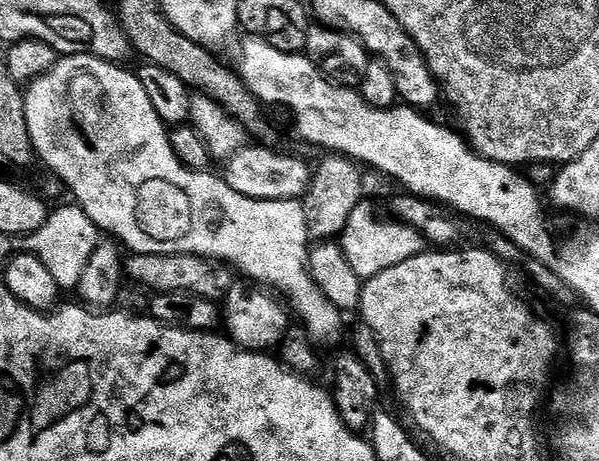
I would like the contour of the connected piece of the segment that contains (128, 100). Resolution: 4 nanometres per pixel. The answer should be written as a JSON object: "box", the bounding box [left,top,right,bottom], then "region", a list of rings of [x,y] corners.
{"box":[23,53,344,343],"region":[[[74,53],[61,56],[56,65],[50,67],[50,71],[46,71],[40,77],[33,79],[27,88],[23,90],[23,94],[26,127],[30,131],[35,156],[39,160],[41,157],[48,164],[45,166],[63,181],[65,190],[76,196],[73,197],[75,204],[86,211],[86,215],[94,222],[96,228],[115,238],[125,250],[132,253],[153,253],[154,255],[174,255],[175,253],[178,255],[198,255],[199,257],[208,257],[211,261],[219,261],[231,267],[239,276],[241,273],[244,276],[241,278],[247,279],[257,286],[267,287],[279,294],[281,298],[286,299],[291,312],[295,316],[297,313],[304,320],[301,321],[303,328],[307,329],[313,341],[323,343],[323,341],[334,340],[339,335],[340,328],[344,325],[343,319],[340,318],[343,317],[342,310],[334,307],[334,303],[330,303],[330,299],[326,299],[320,285],[314,283],[312,278],[312,272],[308,266],[310,238],[306,227],[306,211],[303,204],[299,200],[259,201],[258,199],[250,199],[246,195],[234,191],[234,187],[230,187],[224,182],[223,176],[216,174],[215,177],[212,171],[201,171],[186,167],[178,159],[178,155],[174,155],[174,147],[170,147],[170,139],[168,138],[169,126],[165,125],[164,120],[158,115],[158,111],[154,111],[154,106],[150,103],[150,96],[146,95],[146,89],[137,74],[132,71],[127,73],[126,70],[120,68],[124,67],[110,61],[103,61],[101,57],[94,57],[91,53]]]}

